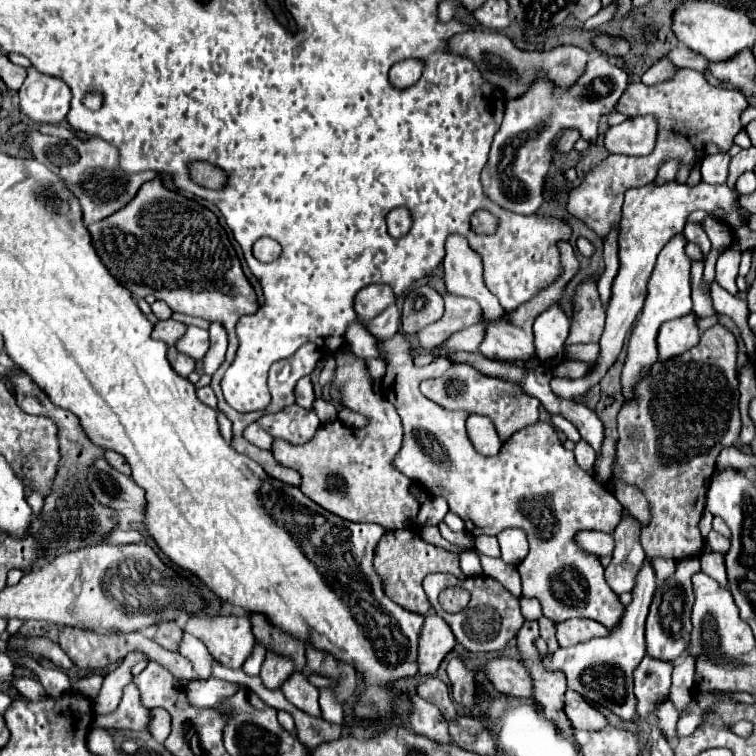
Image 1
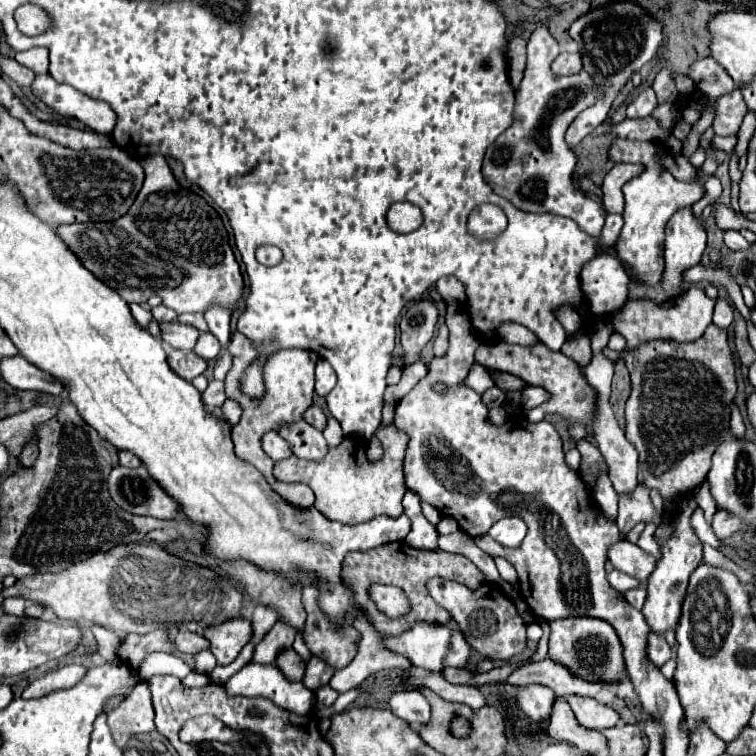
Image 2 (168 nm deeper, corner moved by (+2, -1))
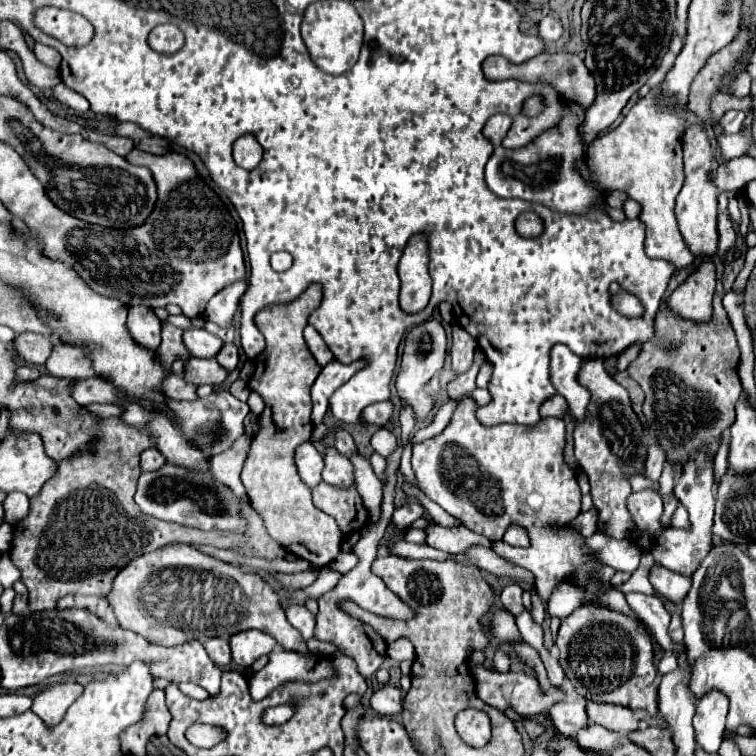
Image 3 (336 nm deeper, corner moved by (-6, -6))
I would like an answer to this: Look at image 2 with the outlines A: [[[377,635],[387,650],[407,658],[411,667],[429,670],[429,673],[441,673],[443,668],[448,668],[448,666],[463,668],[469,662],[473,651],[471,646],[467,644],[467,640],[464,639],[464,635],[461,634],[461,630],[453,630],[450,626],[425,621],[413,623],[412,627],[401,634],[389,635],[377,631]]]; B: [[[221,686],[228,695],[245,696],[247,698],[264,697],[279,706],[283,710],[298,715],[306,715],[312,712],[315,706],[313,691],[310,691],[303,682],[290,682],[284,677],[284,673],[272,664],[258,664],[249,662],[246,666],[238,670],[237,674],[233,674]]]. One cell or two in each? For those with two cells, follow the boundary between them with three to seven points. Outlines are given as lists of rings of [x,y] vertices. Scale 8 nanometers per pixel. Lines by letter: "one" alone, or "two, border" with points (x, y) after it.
A: two, border (452, 629), (449, 636), (449, 646), (442, 659), (443, 667)
B: one

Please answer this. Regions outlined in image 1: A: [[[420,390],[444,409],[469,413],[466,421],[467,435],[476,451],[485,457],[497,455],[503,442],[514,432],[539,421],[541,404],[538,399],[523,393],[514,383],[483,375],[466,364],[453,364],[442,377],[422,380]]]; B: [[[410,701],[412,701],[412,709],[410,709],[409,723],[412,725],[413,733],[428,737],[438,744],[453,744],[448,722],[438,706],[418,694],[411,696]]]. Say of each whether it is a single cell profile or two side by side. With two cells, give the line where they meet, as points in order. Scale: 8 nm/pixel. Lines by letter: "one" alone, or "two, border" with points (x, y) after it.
A: two, border (469, 414), (473, 412), (485, 414), (492, 421), (502, 442)
B: one

